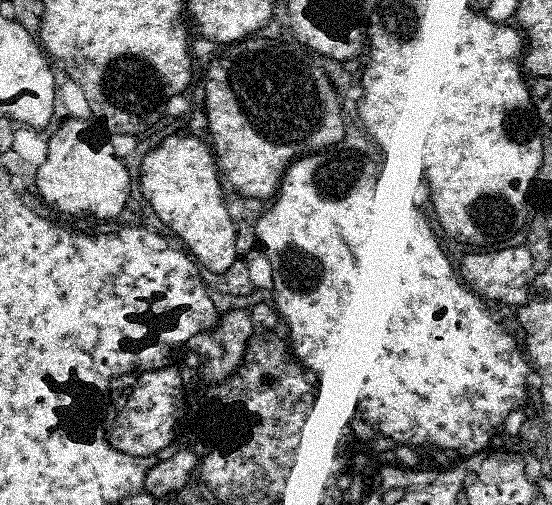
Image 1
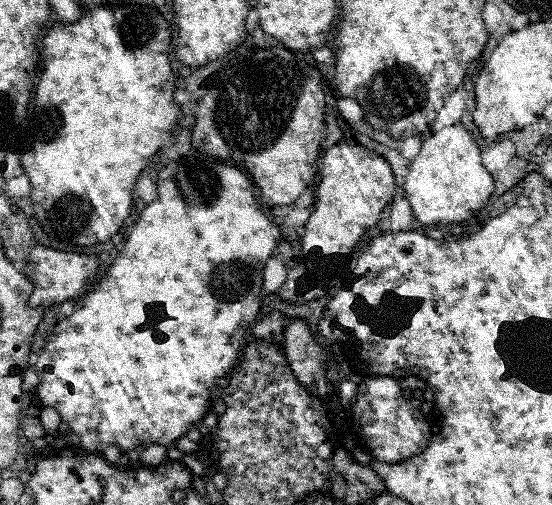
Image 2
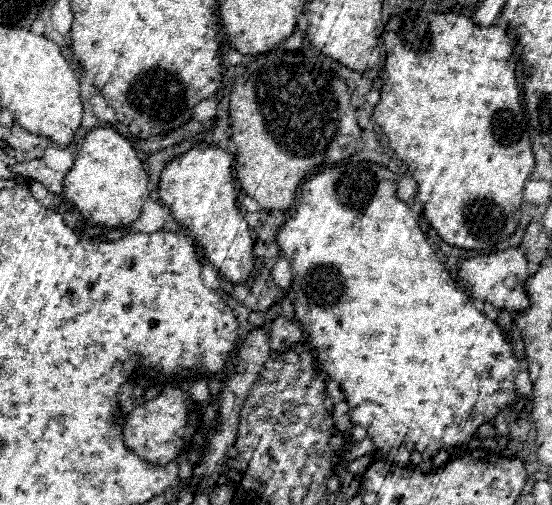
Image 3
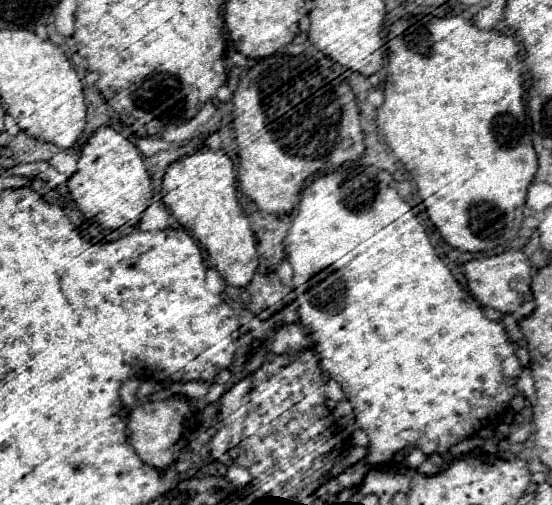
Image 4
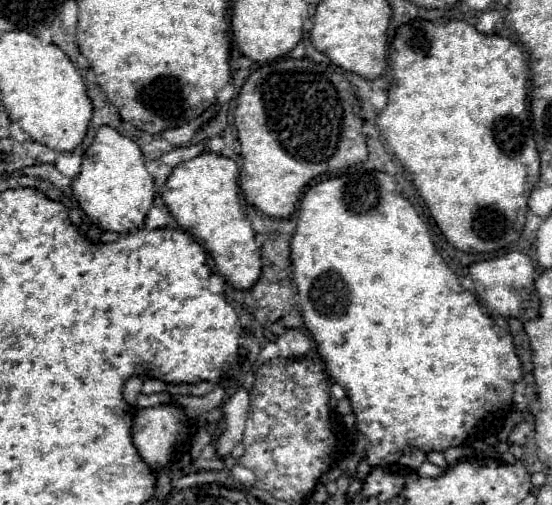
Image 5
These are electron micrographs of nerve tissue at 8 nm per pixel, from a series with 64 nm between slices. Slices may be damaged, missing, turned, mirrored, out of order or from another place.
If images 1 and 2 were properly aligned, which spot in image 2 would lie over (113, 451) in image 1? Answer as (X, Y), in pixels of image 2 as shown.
(425, 455)

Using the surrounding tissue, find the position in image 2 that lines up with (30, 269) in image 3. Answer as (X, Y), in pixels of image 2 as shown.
(521, 269)

